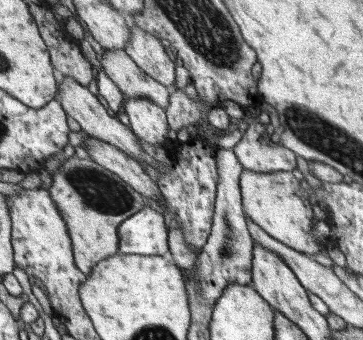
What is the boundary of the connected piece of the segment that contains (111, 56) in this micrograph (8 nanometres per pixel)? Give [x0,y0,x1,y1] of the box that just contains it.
[100,48,173,109]

